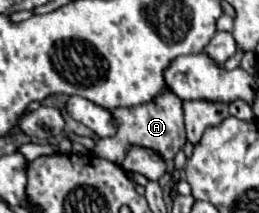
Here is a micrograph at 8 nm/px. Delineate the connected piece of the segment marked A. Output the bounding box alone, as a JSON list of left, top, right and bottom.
[92,92,186,164]

